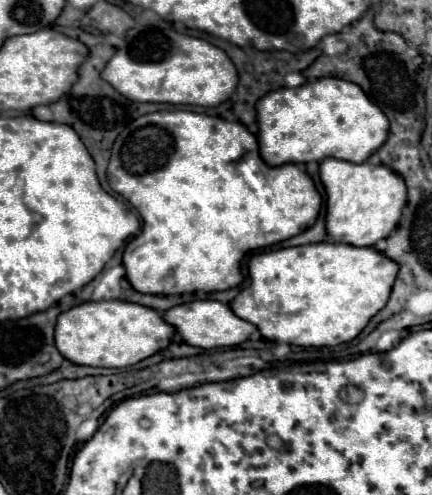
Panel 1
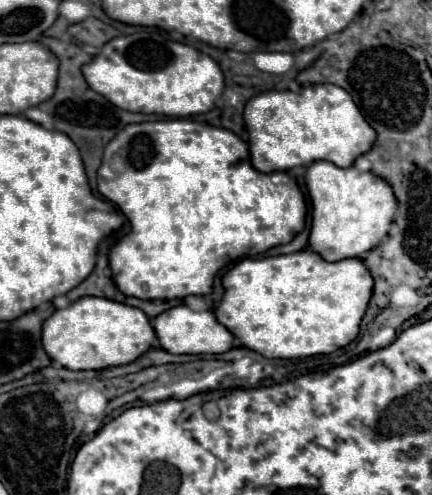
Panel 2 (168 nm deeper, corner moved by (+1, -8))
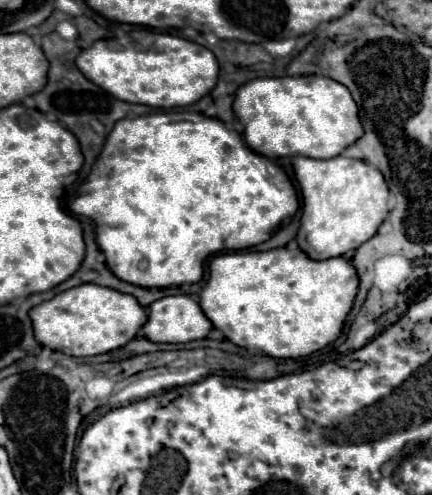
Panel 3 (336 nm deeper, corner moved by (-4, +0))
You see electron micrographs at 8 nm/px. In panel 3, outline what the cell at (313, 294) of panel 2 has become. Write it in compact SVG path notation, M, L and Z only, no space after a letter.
M289 242L283 248L267 252L233 252L215 256L209 264L211 276L201 290L199 304L213 326L225 334L227 340L243 348L257 348L273 358L299 358L323 350L341 336L343 324L351 306L355 302L355 292L359 290L359 276L351 268L349 258L331 260L311 260L297 242Z

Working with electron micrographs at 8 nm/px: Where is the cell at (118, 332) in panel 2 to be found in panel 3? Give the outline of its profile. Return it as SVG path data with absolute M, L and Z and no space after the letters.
M83 284L65 290L55 298L35 306L29 316L33 320L35 338L39 344L63 352L67 356L81 358L123 348L139 334L139 330L147 322L147 312L135 296L97 284Z

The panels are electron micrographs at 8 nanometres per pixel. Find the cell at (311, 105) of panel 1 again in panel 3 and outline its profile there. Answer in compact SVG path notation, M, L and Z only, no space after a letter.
M323 76L251 80L237 90L233 110L245 126L247 146L267 158L271 154L335 158L363 136L359 108L349 88Z

